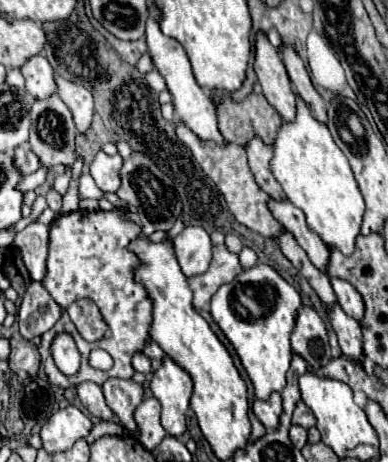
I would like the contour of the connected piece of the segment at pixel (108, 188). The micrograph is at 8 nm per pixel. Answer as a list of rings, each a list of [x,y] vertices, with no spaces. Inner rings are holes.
[[[103,151],[95,155],[95,161],[91,163],[91,175],[101,191],[115,193],[119,189],[119,167],[121,165],[123,165],[121,155],[109,157]]]

